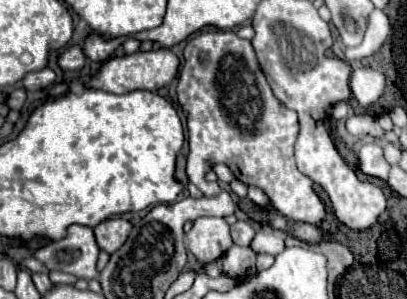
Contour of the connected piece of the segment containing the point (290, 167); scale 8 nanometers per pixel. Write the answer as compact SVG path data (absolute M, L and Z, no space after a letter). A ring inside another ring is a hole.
M204 31L204 33L196 35L194 39L190 39L184 49L184 63L182 63L176 93L178 93L178 103L180 103L182 111L186 113L186 127L188 127L190 153L188 153L186 171L188 171L190 181L204 195L206 195L206 171L210 171L212 165L216 165L216 163L224 163L232 169L234 177L240 179L242 183L264 189L266 195L270 197L272 207L278 209L284 217L294 219L294 221L312 223L312 225L320 225L324 221L326 205L314 193L312 179L306 177L296 167L296 159L294 159L294 143L296 143L296 135L300 131L298 113L288 109L274 97L274 93L258 65L258 59L256 59L256 53L254 53L254 47L250 41L240 39L234 31ZM224 85L236 85L236 97L234 97L234 93L232 93L232 97L228 91L224 93ZM222 97L234 99L234 119L224 109Z

